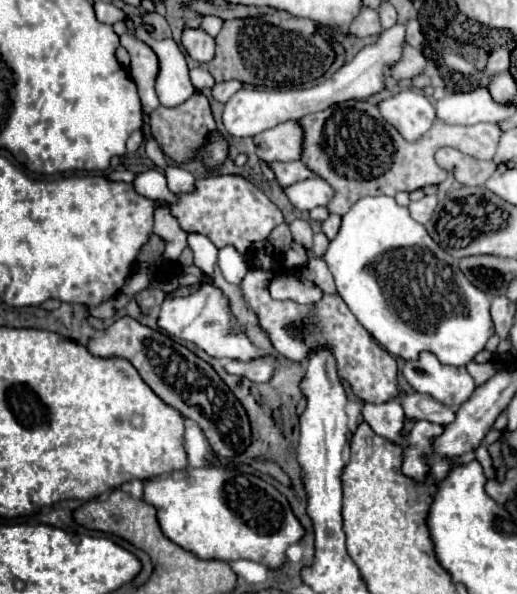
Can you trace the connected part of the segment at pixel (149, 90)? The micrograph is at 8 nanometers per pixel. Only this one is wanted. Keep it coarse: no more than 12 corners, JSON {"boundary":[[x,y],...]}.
{"boundary":[[131,34],[121,46],[131,56],[131,78],[141,104],[159,106],[157,54]]}

